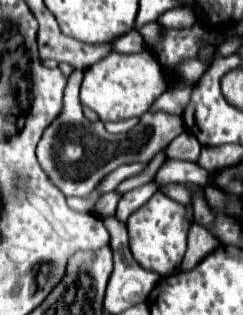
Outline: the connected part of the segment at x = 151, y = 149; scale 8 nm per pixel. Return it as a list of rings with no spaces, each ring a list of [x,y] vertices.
[[[74,70],[68,78],[68,86],[64,92],[64,110],[58,114],[56,122],[48,126],[38,142],[38,162],[52,180],[52,184],[62,190],[64,196],[80,196],[88,198],[94,186],[112,170],[122,164],[132,162],[150,162],[160,150],[164,150],[182,130],[184,122],[178,116],[168,116],[164,112],[146,112],[140,116],[140,122],[126,134],[112,136],[104,130],[102,122],[90,122],[80,108],[78,90],[82,84],[82,72]]]

